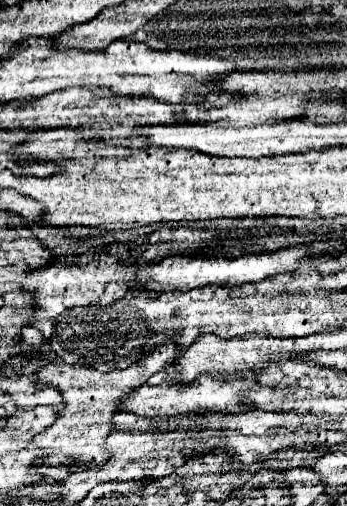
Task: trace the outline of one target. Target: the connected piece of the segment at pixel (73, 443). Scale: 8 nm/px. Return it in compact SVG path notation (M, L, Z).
M165 338L161 346L153 348L137 362L129 364L125 370L99 372L99 370L95 370L91 366L83 366L83 364L65 364L65 362L47 364L37 374L37 382L39 382L39 386L45 386L45 384L55 386L63 394L65 404L61 406L57 422L53 426L49 426L47 430L43 430L33 440L35 448L53 450L53 456L39 460L39 464L63 466L63 464L69 464L71 456L77 458L77 464L87 464L89 468L95 468L95 466L107 462L111 452L107 452L107 448L105 448L105 438L111 432L115 432L113 416L119 412L121 400L125 396L129 396L133 390L137 390L139 386L143 386L153 374L171 366L181 354L183 354L183 350L179 348L177 338Z

